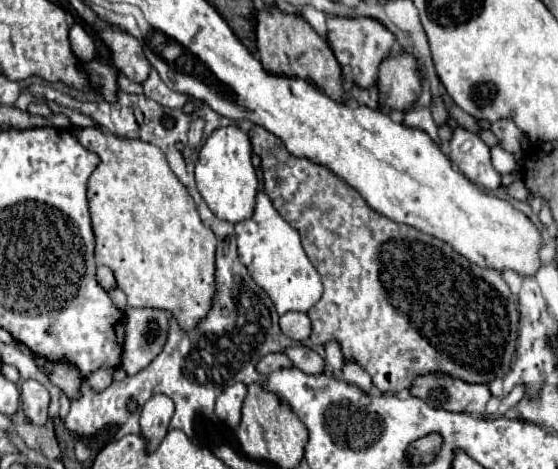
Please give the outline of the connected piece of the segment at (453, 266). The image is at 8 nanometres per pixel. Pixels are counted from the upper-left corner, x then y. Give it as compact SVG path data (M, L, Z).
M253 125L249 131L251 137L251 147L253 151L261 157L261 171L263 171L263 185L265 185L265 193L271 197L275 209L279 211L279 215L301 233L301 239L305 243L305 253L311 259L311 263L315 265L315 269L321 275L321 283L323 283L323 295L319 299L317 305L313 305L307 313L307 317L311 319L313 331L311 331L311 343L313 345L325 345L329 341L339 343L341 353L347 361L355 361L359 363L373 379L373 385L381 391L381 393L399 393L403 389L409 389L415 381L415 377L423 375L423 373L443 373L467 383L491 383L497 377L505 377L511 369L511 363L515 361L515 345L517 345L517 329L519 329L519 313L517 313L517 303L507 287L507 283L503 281L503 275L499 271L493 269L481 269L475 263L467 261L465 257L457 255L453 251L451 245L447 245L441 239L435 239L431 235L425 235L409 225L399 225L391 219L387 219L385 215L377 213L375 209L371 209L365 199L351 187L345 185L345 181L341 177L337 177L331 169L327 169L325 165L313 163L311 159L305 157L293 157L285 145L271 135L267 129Z

